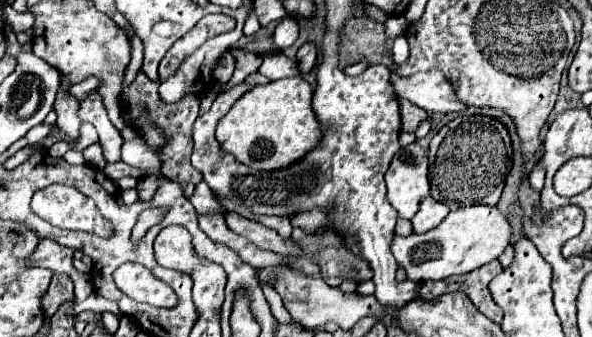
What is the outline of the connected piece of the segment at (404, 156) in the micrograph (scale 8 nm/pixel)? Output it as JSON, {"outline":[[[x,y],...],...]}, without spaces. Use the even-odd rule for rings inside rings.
{"outline":[[[418,142],[398,150],[386,172],[386,184],[390,204],[402,218],[412,218],[420,202],[430,194],[428,154]]]}

